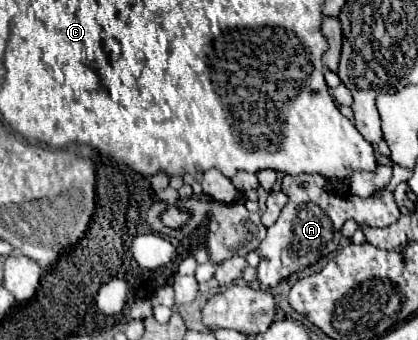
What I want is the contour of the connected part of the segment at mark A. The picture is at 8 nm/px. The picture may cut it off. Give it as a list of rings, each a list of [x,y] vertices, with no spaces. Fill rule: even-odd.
[[[285,175],[281,191],[289,201],[283,207],[279,219],[267,229],[267,237],[257,249],[261,257],[257,279],[263,287],[275,287],[289,275],[303,271],[321,257],[333,253],[339,247],[341,227],[347,219],[357,221],[361,227],[389,227],[401,217],[391,191],[379,199],[361,199],[355,195],[341,197],[337,193],[329,193],[327,179],[321,175]]]

